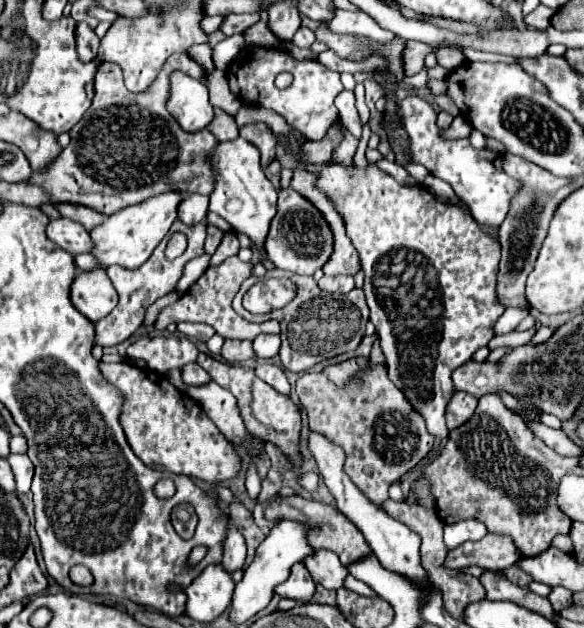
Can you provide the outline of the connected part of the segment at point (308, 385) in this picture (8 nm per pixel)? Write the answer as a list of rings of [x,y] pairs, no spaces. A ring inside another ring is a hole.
[[[370,363],[360,375],[364,381],[336,387],[322,373],[304,373],[296,381],[296,393],[308,411],[310,429],[320,429],[324,437],[344,449],[346,475],[380,507],[389,498],[388,487],[430,453],[436,437],[426,429],[424,417],[414,411],[406,395],[388,379],[386,365]]]

